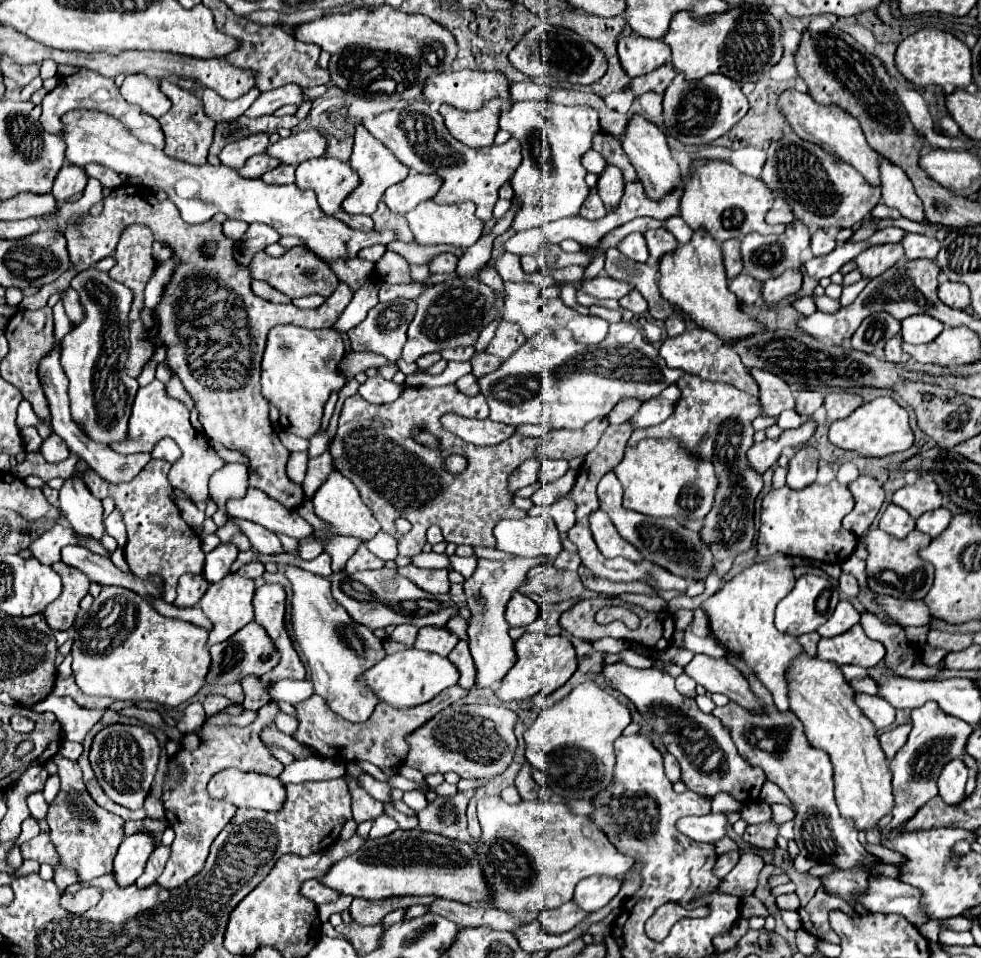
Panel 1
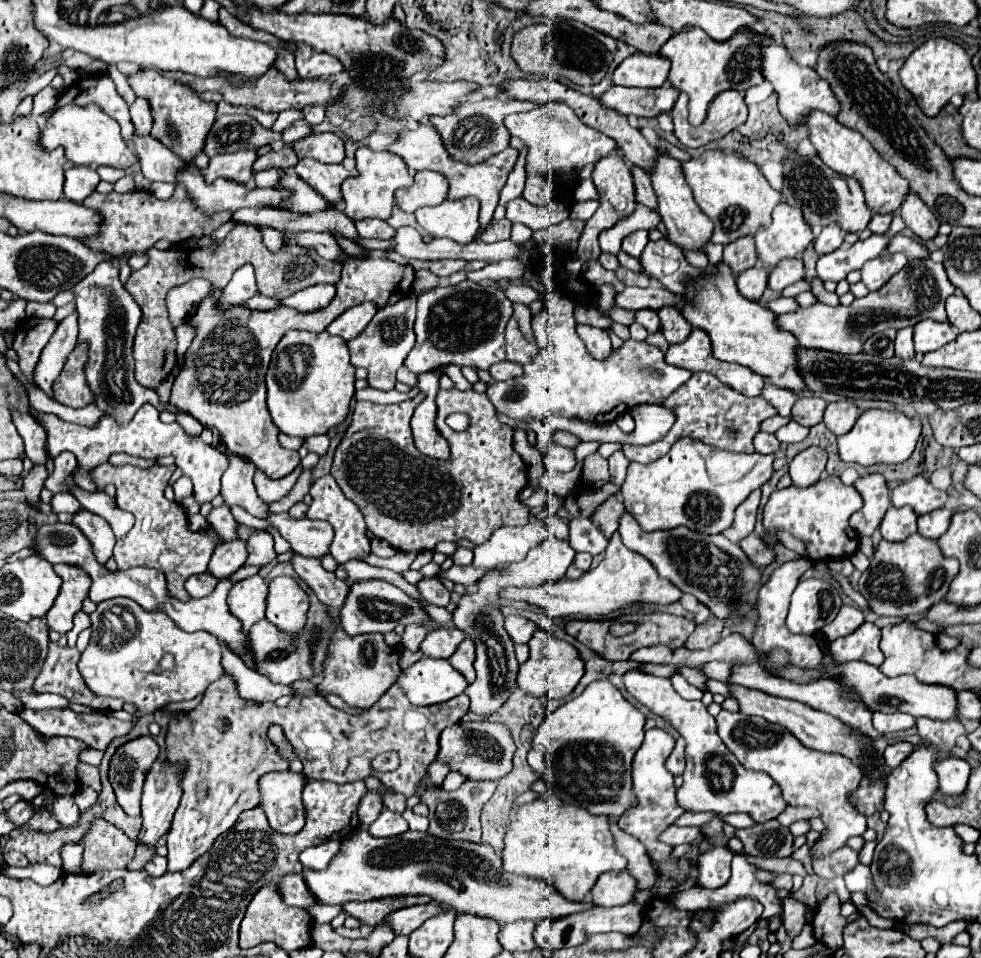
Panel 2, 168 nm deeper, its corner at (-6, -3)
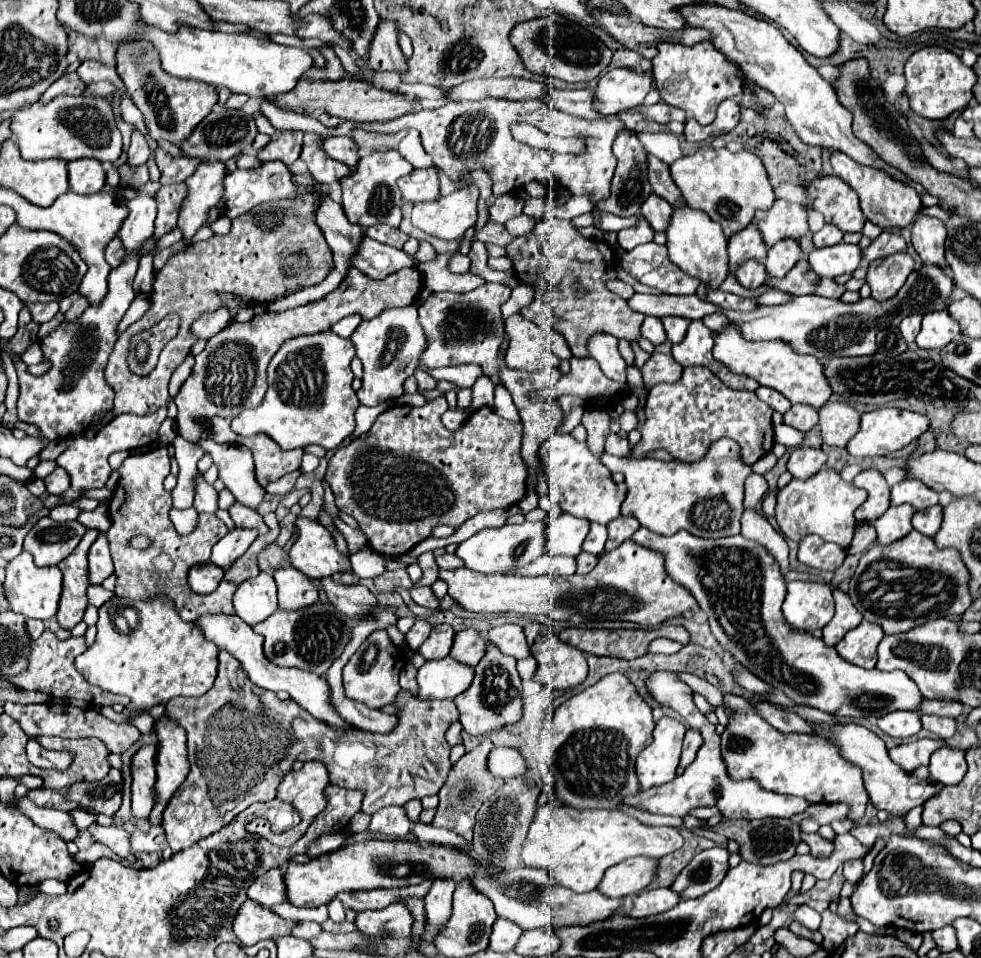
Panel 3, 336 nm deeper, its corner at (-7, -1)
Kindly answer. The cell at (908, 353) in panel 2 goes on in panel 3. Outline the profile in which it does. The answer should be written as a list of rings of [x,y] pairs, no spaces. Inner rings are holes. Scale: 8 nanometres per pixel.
[[[908,315],[902,323],[900,323],[900,333],[904,337],[904,341],[908,343],[908,347],[914,345],[914,339],[920,331],[920,321],[922,321],[922,315]]]

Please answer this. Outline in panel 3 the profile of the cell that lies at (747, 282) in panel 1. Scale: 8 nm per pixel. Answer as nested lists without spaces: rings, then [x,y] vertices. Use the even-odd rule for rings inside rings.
[[[746,261],[746,263],[742,263],[736,269],[736,279],[746,289],[758,289],[760,285],[766,283],[768,273],[766,273],[764,263],[760,263],[760,261]]]

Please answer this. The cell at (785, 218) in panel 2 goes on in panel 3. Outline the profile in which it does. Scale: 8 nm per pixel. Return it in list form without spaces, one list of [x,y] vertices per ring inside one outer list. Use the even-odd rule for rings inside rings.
[[[776,199],[772,209],[756,211],[756,225],[764,237],[766,247],[782,239],[798,241],[808,233],[808,209],[798,203]]]

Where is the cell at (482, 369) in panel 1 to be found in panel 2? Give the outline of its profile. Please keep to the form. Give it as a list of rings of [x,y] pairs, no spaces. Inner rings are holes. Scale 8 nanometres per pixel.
[[[503,361],[503,363],[497,363],[489,369],[493,381],[507,381],[511,377],[521,377],[523,375],[523,367],[517,365],[517,363],[511,363],[511,361]]]

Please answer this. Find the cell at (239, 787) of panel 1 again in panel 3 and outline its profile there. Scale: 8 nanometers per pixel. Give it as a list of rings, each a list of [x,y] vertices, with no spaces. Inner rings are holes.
[[[306,761],[300,771],[288,771],[288,773],[282,777],[282,781],[280,781],[280,785],[278,785],[278,789],[276,789],[276,799],[294,805],[294,809],[300,813],[300,819],[302,819],[302,821],[300,821],[296,827],[292,827],[292,829],[288,829],[286,832],[273,833],[269,824],[257,824],[256,818],[246,826],[247,831],[260,837],[265,837],[269,841],[272,841],[272,843],[284,845],[284,847],[294,845],[294,843],[306,833],[306,829],[308,829],[310,823],[314,821],[314,817],[326,807],[326,799],[324,799],[324,787],[326,787],[326,785],[328,785],[328,775],[326,775],[326,767],[324,767],[320,761]]]

